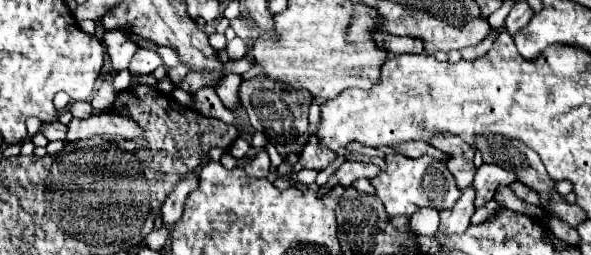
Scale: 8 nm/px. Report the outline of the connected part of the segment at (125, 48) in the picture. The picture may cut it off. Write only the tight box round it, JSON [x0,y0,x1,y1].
[103,28,137,72]

